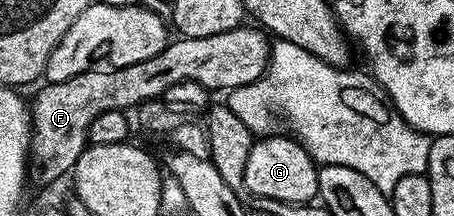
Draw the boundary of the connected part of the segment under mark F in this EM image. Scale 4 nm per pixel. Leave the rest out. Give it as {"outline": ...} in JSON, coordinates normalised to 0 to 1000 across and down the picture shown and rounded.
{"outline":[[[531,120],[515,139],[498,139],[489,157],[463,157],[454,176],[388,176],[372,194],[339,269],[322,269],[322,287],[295,287],[295,306],[269,306],[233,333],[192,333],[163,361],[145,361],[145,380],[99,384],[97,412],[66,463],[70,523],[70,662],[66,671],[66,815],[88,852],[106,852],[130,824],[139,796],[156,801],[167,773],[172,731],[183,713],[194,644],[194,588],[216,546],[216,528],[233,528],[233,509],[291,509],[326,463],[359,449],[361,426],[392,384],[441,384],[456,417],[493,407],[509,417],[557,389],[590,324],[590,250],[595,185],[570,125]]]}

